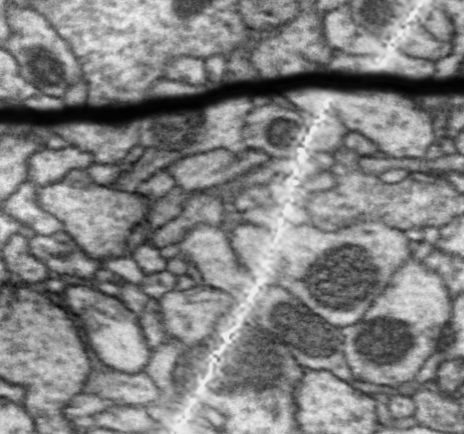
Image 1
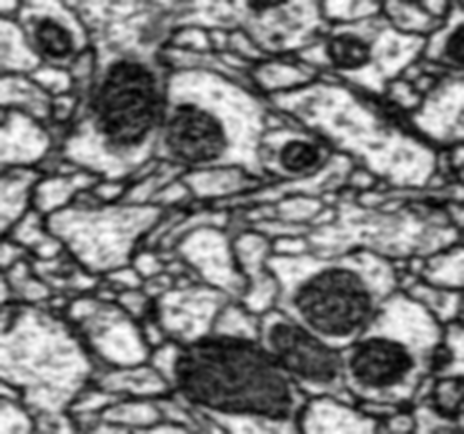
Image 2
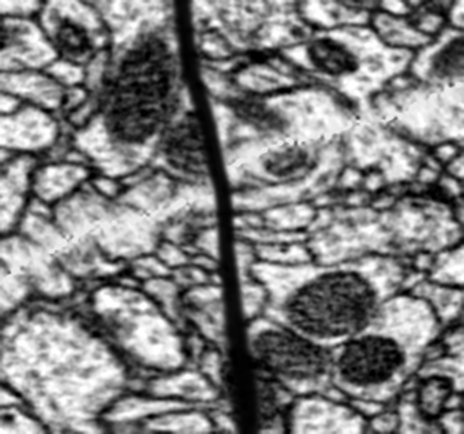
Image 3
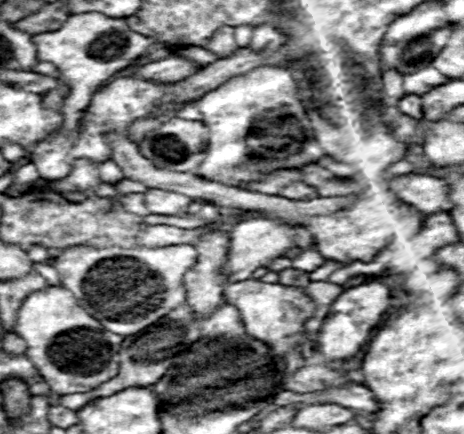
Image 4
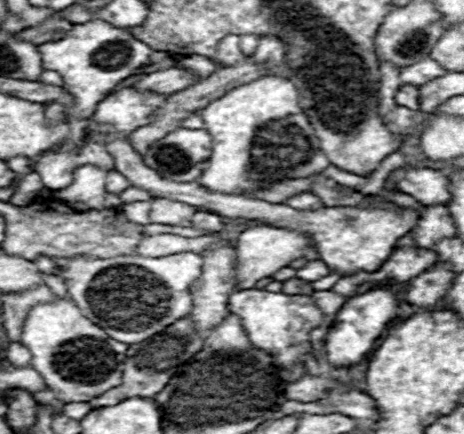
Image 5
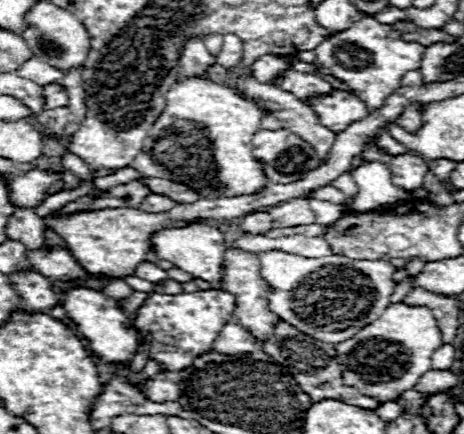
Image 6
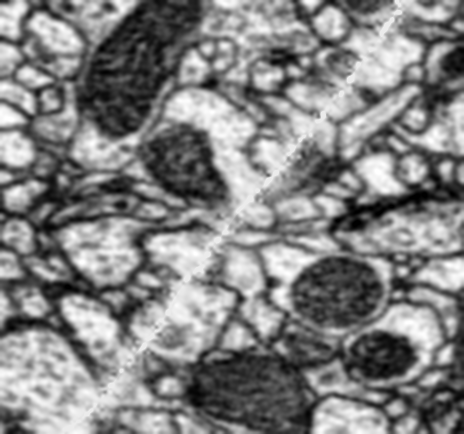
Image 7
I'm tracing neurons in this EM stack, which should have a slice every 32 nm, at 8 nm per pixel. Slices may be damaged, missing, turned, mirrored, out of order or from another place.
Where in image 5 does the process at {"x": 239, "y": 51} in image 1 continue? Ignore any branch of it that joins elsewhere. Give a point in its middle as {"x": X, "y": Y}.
{"x": 227, "y": 52}

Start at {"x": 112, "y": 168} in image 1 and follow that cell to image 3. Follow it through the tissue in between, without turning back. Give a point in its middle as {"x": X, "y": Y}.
{"x": 109, "y": 188}

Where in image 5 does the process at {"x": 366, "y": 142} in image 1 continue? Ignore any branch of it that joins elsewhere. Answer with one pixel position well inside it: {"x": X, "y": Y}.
{"x": 115, "y": 183}

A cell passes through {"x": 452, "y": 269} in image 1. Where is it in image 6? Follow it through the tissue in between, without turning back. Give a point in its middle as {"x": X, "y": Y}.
{"x": 447, "y": 309}

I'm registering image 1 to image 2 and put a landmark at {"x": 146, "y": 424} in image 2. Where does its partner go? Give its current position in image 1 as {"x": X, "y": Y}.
{"x": 142, "y": 433}

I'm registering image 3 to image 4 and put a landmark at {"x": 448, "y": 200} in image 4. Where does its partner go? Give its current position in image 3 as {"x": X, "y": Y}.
{"x": 26, "y": 190}

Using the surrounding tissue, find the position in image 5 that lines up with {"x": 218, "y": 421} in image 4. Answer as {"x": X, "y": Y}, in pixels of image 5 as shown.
{"x": 222, "y": 430}

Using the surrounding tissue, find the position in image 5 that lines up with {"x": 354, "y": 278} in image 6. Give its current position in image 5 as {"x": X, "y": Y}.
{"x": 109, "y": 278}

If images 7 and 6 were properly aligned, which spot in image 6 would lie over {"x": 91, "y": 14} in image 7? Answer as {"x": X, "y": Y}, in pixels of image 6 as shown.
{"x": 95, "y": 9}

